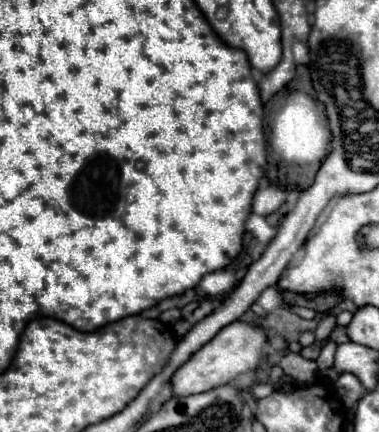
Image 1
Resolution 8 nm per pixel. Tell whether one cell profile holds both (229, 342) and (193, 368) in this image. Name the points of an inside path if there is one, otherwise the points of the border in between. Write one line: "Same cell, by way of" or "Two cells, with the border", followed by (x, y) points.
Same cell, by way of (211, 367)

